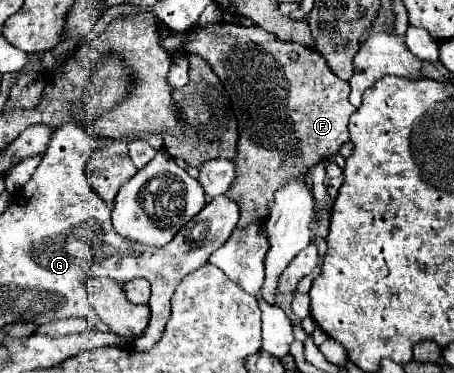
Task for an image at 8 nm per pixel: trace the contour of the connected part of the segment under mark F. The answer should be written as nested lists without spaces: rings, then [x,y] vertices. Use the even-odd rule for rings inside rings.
[[[215,22],[215,26],[203,26],[199,30],[185,32],[183,42],[171,54],[201,56],[219,76],[231,96],[233,112],[239,122],[239,154],[233,160],[237,164],[237,178],[231,184],[227,198],[239,204],[239,230],[247,228],[253,222],[265,224],[271,214],[275,190],[279,190],[279,186],[285,186],[289,180],[307,176],[315,164],[319,164],[327,154],[337,154],[341,144],[349,140],[347,124],[349,116],[355,112],[349,102],[349,82],[339,80],[339,76],[333,74],[331,68],[327,68],[327,60],[311,48],[295,42],[283,42],[275,34],[261,30],[259,26],[245,28],[237,24]]]

